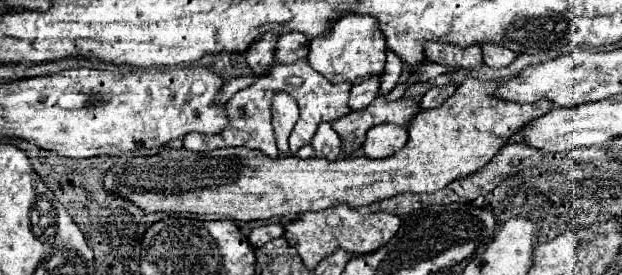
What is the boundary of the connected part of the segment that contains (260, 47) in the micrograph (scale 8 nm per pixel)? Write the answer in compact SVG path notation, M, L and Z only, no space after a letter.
M268 30L258 40L254 40L250 44L250 48L246 50L246 60L248 60L250 68L254 70L254 74L262 74L268 66L272 66L276 40L278 40L278 34Z

